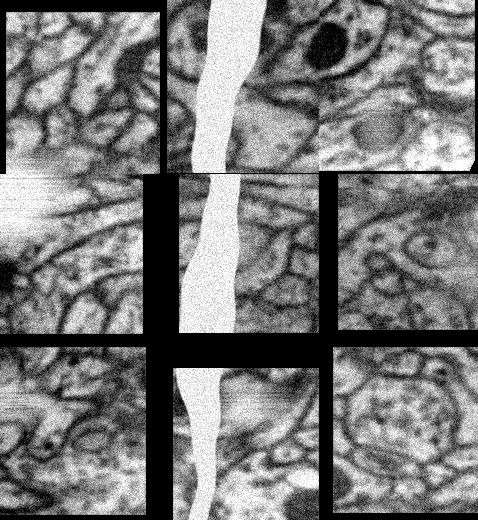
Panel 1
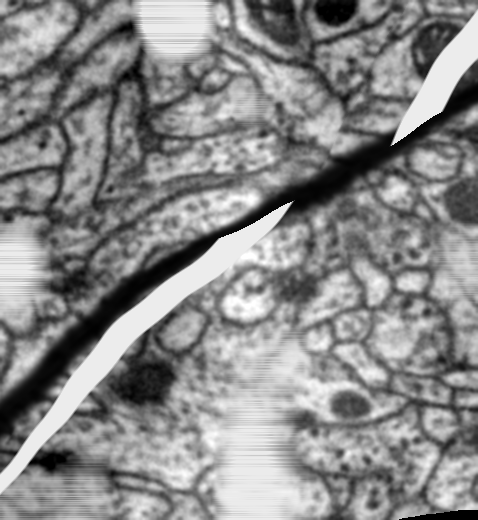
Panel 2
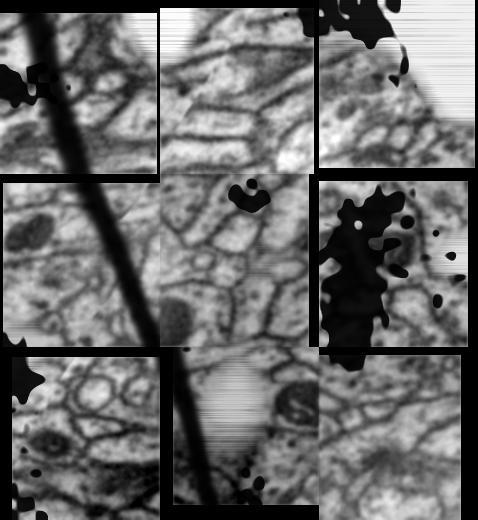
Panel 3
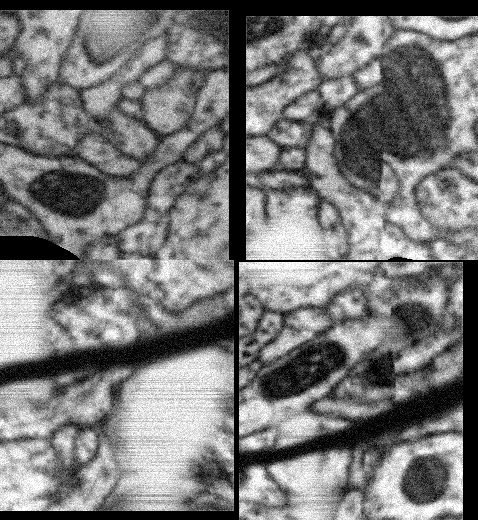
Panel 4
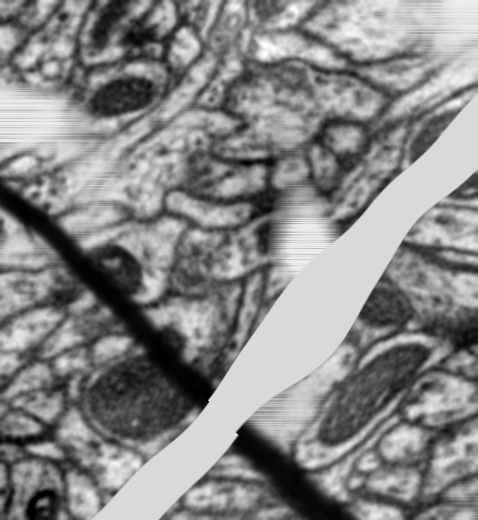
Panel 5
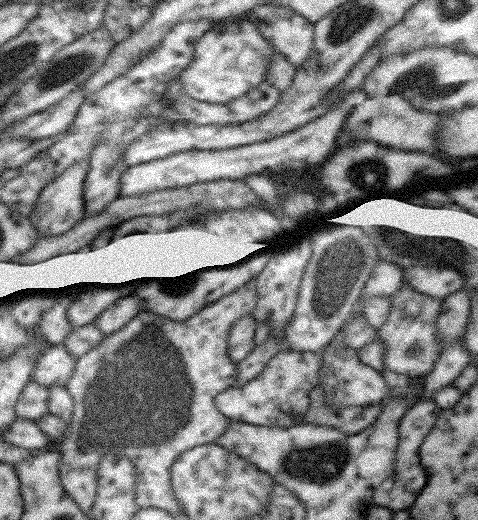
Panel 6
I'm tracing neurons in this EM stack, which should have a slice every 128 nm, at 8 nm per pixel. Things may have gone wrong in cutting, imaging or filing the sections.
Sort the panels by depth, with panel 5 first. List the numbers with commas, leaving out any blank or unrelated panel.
5, 4, 6, 2, 1, 3

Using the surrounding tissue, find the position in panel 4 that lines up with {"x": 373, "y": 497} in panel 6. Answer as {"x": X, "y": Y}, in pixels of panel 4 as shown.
{"x": 119, "y": 239}

